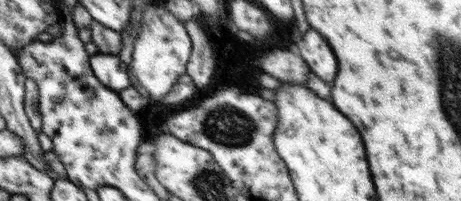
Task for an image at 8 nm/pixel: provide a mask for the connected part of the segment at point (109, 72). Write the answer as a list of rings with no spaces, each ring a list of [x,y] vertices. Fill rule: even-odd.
[[[97,52],[90,56],[89,61],[96,78],[104,86],[117,92],[132,86],[132,75],[130,72],[126,72],[130,65],[120,60],[118,55]]]

